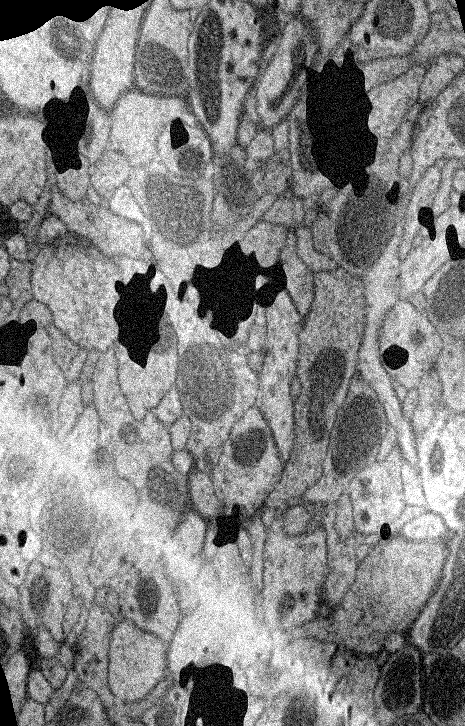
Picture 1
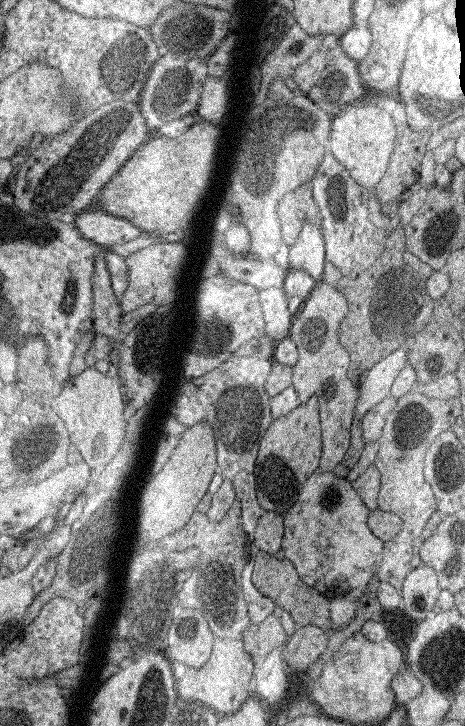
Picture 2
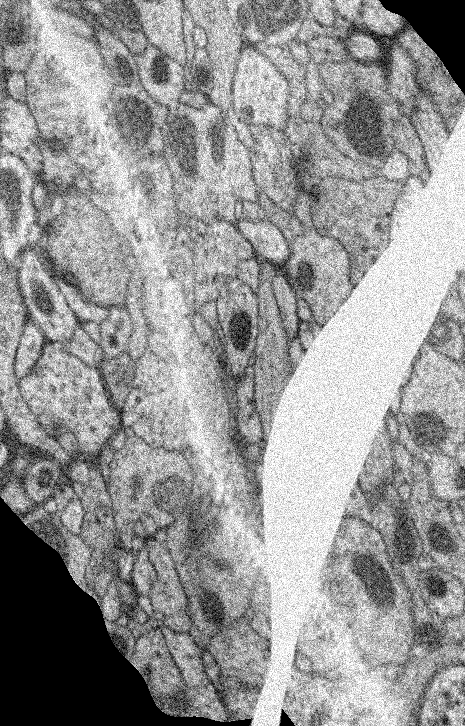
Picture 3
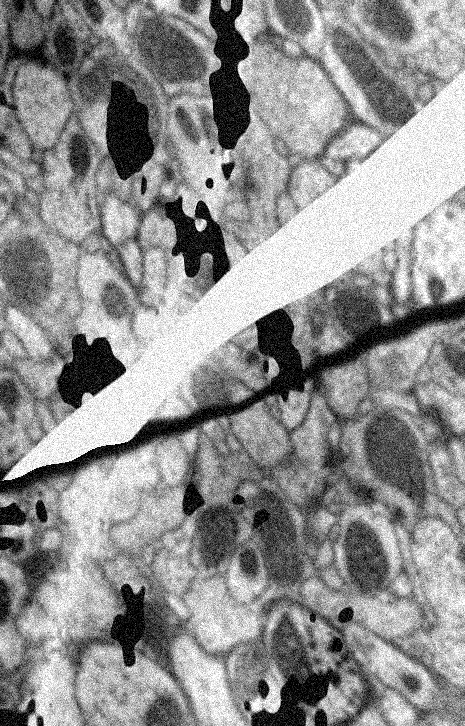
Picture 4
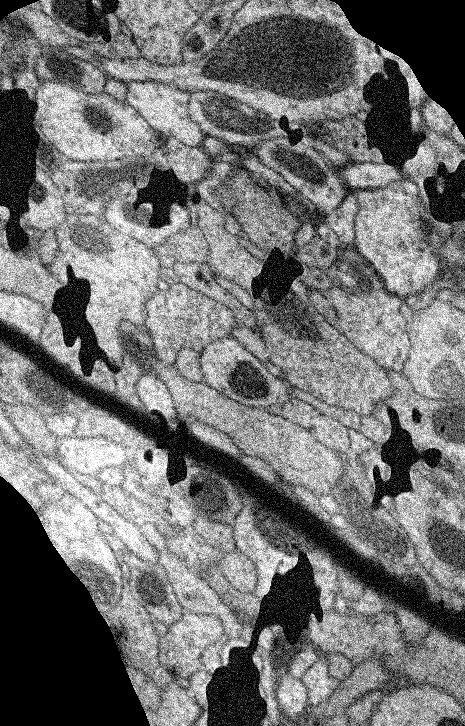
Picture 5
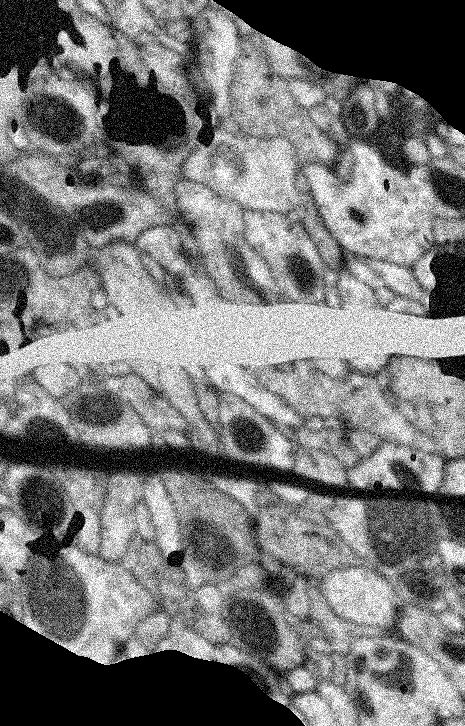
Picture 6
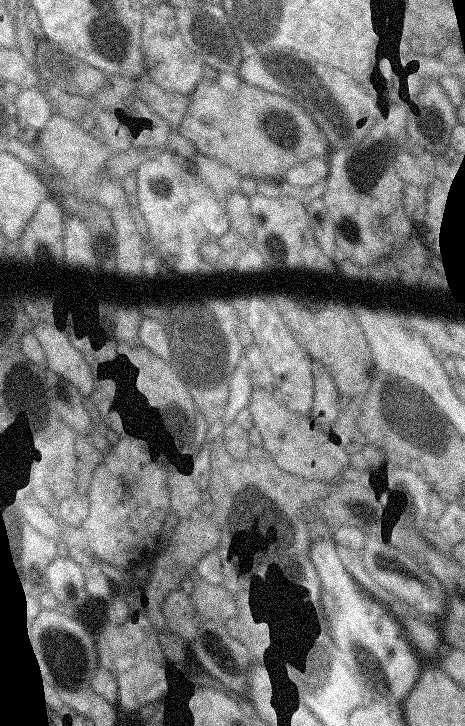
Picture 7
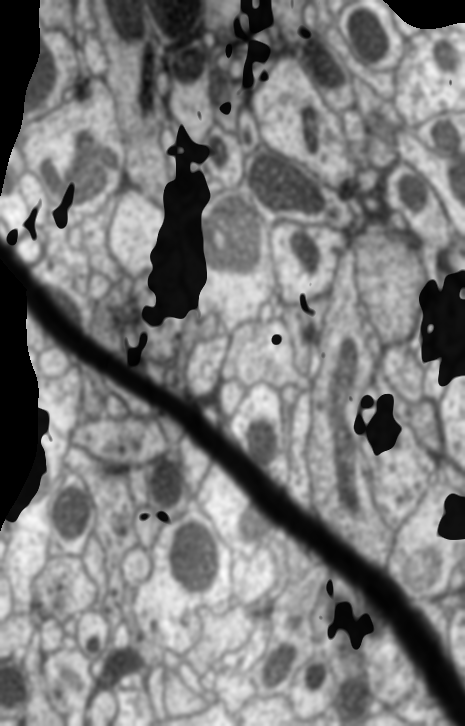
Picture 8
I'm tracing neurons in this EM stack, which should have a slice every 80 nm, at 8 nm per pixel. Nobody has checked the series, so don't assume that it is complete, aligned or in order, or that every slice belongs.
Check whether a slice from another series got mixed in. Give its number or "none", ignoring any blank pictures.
none

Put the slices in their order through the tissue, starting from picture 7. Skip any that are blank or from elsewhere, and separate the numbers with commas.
7, 1, 2, 4, 6, 8, 3, 5

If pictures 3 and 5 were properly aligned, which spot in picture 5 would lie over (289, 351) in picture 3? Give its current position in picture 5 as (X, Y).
(245, 455)

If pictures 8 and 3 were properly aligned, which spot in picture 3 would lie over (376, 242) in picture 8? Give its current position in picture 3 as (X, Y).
(70, 202)

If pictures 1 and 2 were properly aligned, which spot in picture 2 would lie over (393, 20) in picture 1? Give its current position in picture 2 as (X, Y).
(10, 725)

